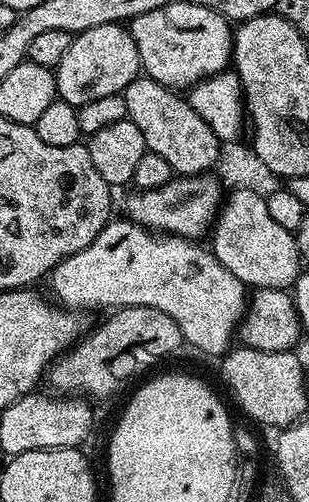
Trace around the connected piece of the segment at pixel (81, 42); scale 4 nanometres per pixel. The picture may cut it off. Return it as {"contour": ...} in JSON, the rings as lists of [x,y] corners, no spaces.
{"contour":[[[120,23],[95,25],[95,29],[79,31],[73,35],[71,45],[67,53],[63,53],[63,61],[59,61],[55,74],[57,98],[79,108],[98,97],[122,94],[125,87],[142,74],[139,49],[135,49],[135,41],[128,26]]]}

